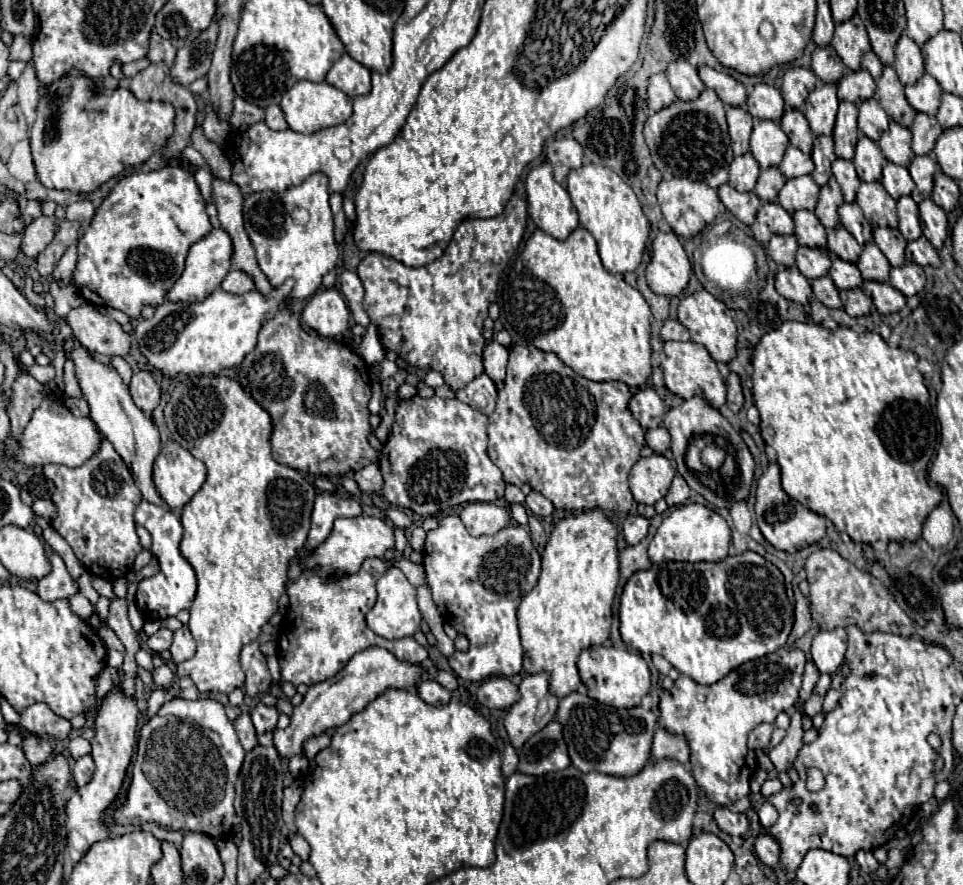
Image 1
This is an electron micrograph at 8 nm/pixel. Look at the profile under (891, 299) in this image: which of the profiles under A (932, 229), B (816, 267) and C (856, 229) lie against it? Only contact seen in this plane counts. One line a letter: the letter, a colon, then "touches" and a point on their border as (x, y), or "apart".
A: apart
B: apart
C: apart

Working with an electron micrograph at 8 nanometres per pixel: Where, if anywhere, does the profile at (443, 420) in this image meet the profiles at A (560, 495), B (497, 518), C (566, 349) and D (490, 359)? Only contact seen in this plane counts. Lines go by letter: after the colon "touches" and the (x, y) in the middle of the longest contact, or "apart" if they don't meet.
A: touches (489, 456)
B: touches (478, 501)
C: apart
D: apart

